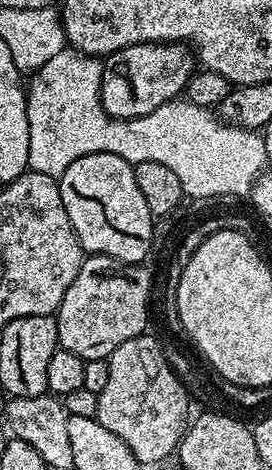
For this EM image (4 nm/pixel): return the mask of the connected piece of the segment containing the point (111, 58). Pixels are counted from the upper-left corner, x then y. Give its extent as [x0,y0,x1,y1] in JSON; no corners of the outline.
[101,43,197,119]

